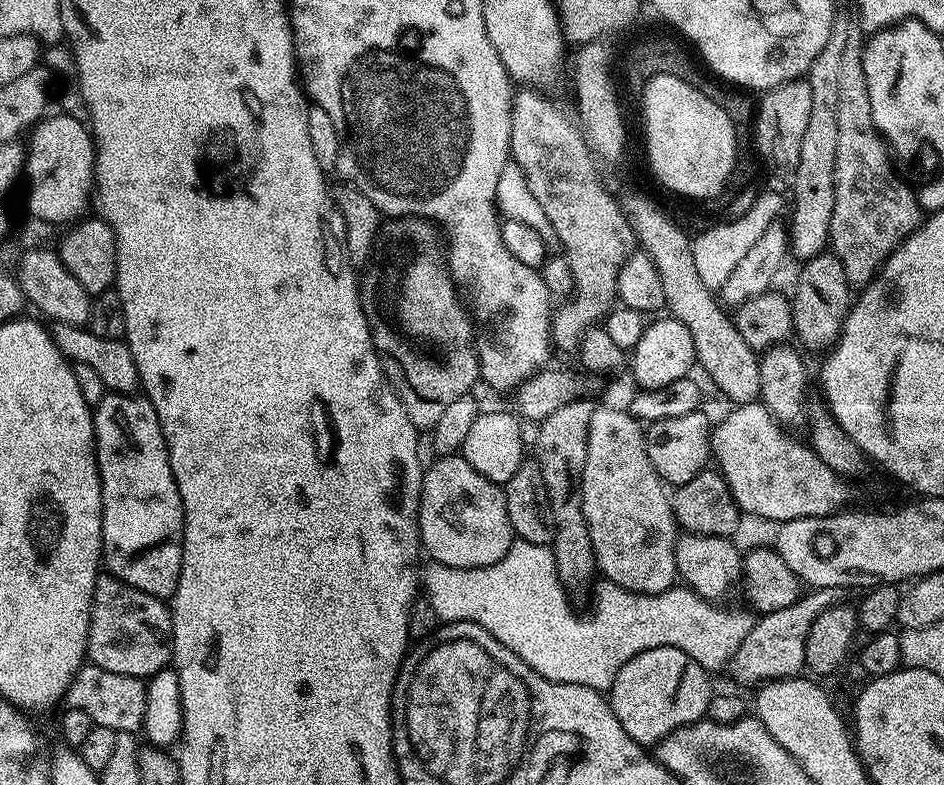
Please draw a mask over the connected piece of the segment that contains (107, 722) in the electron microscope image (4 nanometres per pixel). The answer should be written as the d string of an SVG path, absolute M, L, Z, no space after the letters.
M88 662L76 671L76 676L70 682L66 704L69 708L84 710L97 728L136 734L144 727L146 684L141 677L114 674L114 670L102 670L96 664Z

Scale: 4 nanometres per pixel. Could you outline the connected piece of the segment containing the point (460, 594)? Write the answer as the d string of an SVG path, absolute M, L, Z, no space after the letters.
M513 539L510 550L498 562L481 568L455 568L445 564L433 563L428 573L423 573L422 588L426 591L426 599L435 610L437 617L444 622L474 622L482 626L502 646L514 650L530 670L542 674L550 682L559 684L577 684L590 686L594 691L604 694L611 689L614 678L618 678L618 670L630 662L642 650L650 650L658 646L674 646L703 668L715 670L731 661L732 656L742 646L744 633L752 629L754 616L748 612L727 612L715 603L703 600L687 586L673 586L657 596L641 596L635 592L627 592L622 586L604 580L596 592L596 605L592 608L592 620L580 620L568 601L569 593L561 580L554 554L547 544L535 544L525 540Z

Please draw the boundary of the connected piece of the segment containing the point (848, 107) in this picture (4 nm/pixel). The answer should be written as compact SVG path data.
M849 31L846 50L842 50L838 158L834 162L834 218L830 218L828 235L830 251L842 262L842 270L852 286L871 282L888 260L888 255L922 223L917 193L913 186L911 188L906 181L896 177L894 157L872 121L859 35L859 31Z

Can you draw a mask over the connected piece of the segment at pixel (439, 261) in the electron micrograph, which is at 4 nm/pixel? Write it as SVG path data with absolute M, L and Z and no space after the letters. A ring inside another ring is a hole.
M420 216L388 218L376 233L376 247L370 263L358 280L360 304L364 307L372 341L380 354L384 376L398 394L402 406L406 406L406 414L410 414L410 422L418 430L430 430L450 402L469 395L480 380L480 360L472 336L474 320L465 301L464 304L460 301L461 293L448 271L445 252L441 229L432 221Z

